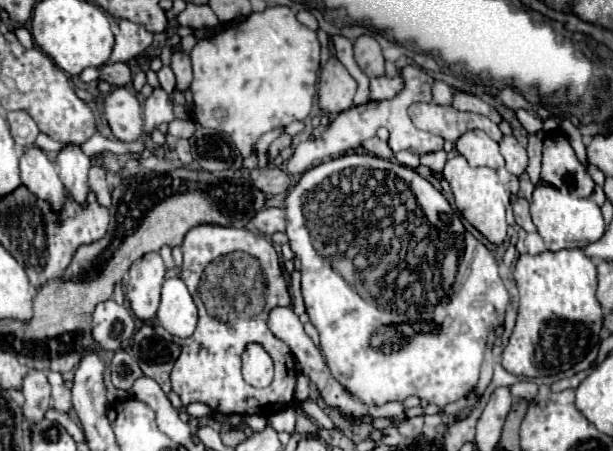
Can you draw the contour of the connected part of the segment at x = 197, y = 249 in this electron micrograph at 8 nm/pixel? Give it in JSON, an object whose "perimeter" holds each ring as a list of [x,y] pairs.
{"perimeter":[[[202,223],[202,225],[196,225],[192,227],[186,237],[184,237],[184,243],[182,243],[182,251],[184,251],[184,265],[180,269],[180,279],[186,283],[188,289],[198,289],[198,277],[202,275],[202,269],[214,261],[214,257],[220,257],[220,255],[226,255],[230,251],[246,251],[250,253],[252,257],[258,257],[260,263],[262,263],[262,269],[266,271],[266,277],[268,277],[268,289],[270,289],[270,305],[268,305],[268,311],[272,311],[274,307],[290,307],[292,301],[290,301],[290,293],[288,293],[288,283],[284,279],[284,273],[282,273],[282,267],[280,267],[280,257],[272,245],[270,239],[266,239],[264,235],[256,235],[248,229],[236,229],[236,227],[222,227],[222,225],[212,225],[212,223]]]}

